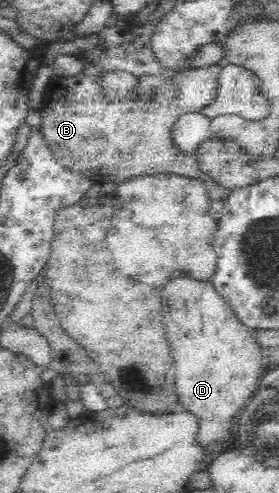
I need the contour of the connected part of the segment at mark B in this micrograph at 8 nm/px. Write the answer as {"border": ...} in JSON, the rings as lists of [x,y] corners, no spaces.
{"border":[[[87,62],[79,73],[72,76],[59,76],[55,73],[46,84],[46,93],[43,95],[41,125],[39,133],[43,143],[52,151],[54,160],[66,170],[83,175],[95,184],[113,182],[117,185],[135,177],[172,174],[187,179],[197,179],[205,184],[211,201],[225,201],[231,197],[231,188],[219,186],[198,169],[195,159],[185,155],[176,148],[172,139],[174,124],[185,114],[201,112],[202,109],[213,103],[217,95],[218,75],[223,63],[195,71],[185,71],[173,79],[161,79],[152,75],[139,77],[137,83],[137,99],[135,101],[113,101],[105,95],[105,86],[101,86],[103,72],[95,62]]]}

